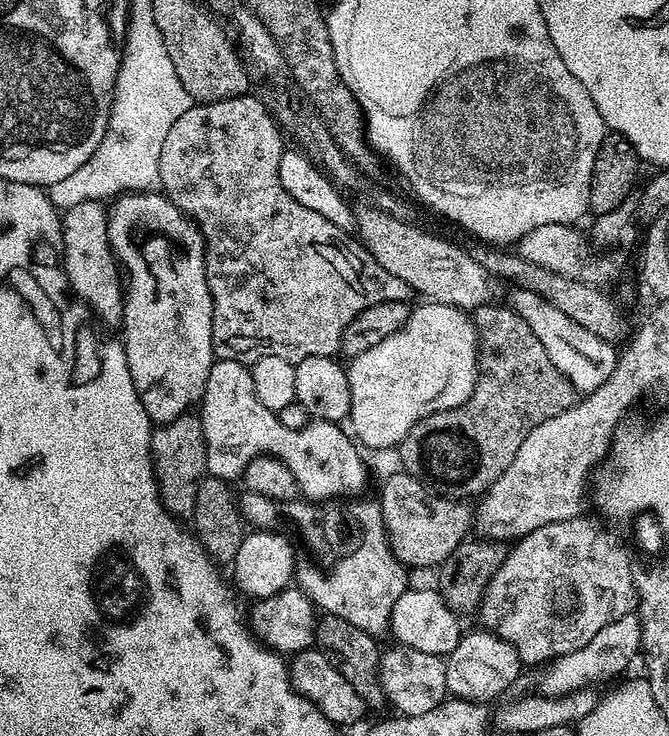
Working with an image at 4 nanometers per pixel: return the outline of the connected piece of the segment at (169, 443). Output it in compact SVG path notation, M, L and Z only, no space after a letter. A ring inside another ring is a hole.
M185 414L174 422L159 425L152 433L152 467L156 469L156 485L160 501L167 512L177 518L191 517L198 502L198 486L208 471L206 438L202 434L199 415Z

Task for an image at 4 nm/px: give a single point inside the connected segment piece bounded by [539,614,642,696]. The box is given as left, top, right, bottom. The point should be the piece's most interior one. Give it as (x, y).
(610, 652)

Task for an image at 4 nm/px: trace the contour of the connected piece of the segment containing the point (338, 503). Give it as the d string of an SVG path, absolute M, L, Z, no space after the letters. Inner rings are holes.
M244 490L239 493L238 503L245 521L256 530L288 530L293 528L304 539L312 560L297 559L294 573L295 583L300 591L312 599L321 613L346 618L358 626L358 630L366 630L366 634L380 638L383 632L389 631L392 622L394 602L402 598L402 594L410 587L409 569L404 567L388 541L388 531L382 518L382 510L375 499L337 498L327 502L313 502L307 498L294 500L275 500L262 494Z

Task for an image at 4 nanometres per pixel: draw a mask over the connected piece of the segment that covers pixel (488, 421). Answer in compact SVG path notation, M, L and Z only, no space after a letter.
M496 302L483 304L471 313L478 341L478 375L470 398L465 404L456 404L441 412L429 411L398 446L400 460L404 463L401 464L403 471L417 476L432 491L440 496L448 496L451 500L467 501L472 498L468 496L483 497L502 470L514 462L514 454L518 454L522 442L526 442L526 434L530 434L534 426L542 426L546 418L554 418L570 410L570 406L574 406L578 399L575 386L560 373L554 362L550 362L550 354L546 354L546 346L534 338L534 330L522 322L511 306L499 308L498 305Z

